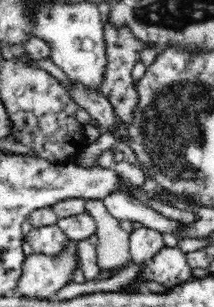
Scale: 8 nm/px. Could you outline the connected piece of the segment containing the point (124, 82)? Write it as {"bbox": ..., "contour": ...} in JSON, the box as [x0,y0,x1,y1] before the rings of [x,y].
{"bbox":[100,23,143,125],"contour":[[[104,23],[103,29],[108,63],[103,82],[100,84],[100,92],[114,106],[114,111],[120,117],[120,120],[130,125],[139,102],[136,80],[132,77],[132,70],[136,62],[139,61],[143,43],[137,37],[133,37],[127,27],[115,29],[115,27],[111,27],[111,23]]]}

